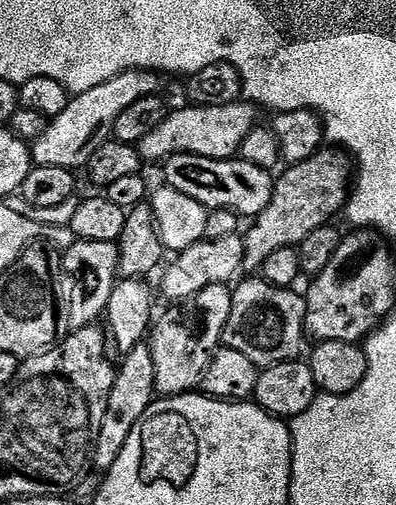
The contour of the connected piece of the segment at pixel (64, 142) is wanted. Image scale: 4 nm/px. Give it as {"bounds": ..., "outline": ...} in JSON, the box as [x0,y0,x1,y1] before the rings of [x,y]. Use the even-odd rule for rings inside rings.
{"bounds":[33,69,160,168],"outline":[[[146,69],[126,71],[89,89],[80,91],[68,98],[67,107],[55,119],[44,126],[39,138],[33,143],[33,159],[41,167],[86,168],[89,157],[101,149],[103,143],[112,138],[117,117],[133,101],[141,101],[141,97],[156,94],[155,86],[160,76]]]}

